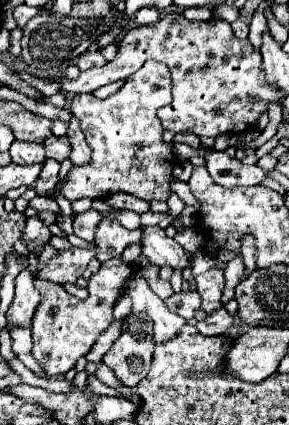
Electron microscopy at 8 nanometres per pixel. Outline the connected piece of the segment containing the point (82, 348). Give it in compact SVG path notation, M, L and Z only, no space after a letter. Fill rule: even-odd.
M121 259L105 261L99 273L95 273L89 279L87 299L75 299L65 289L61 289L61 285L35 279L35 289L41 293L41 303L35 309L31 323L31 331L33 331L31 355L49 375L67 373L69 369L75 367L79 357L85 357L89 353L99 333L103 333L113 323L113 305L121 295L125 279L131 273L133 273L131 267L125 265Z

